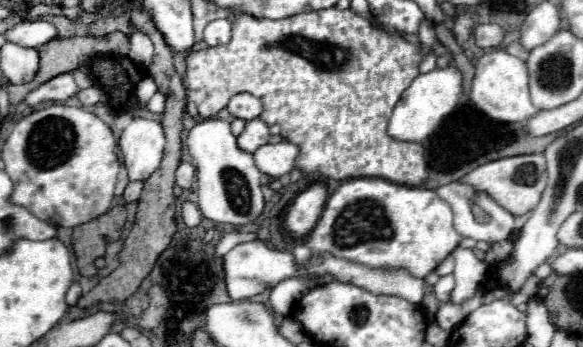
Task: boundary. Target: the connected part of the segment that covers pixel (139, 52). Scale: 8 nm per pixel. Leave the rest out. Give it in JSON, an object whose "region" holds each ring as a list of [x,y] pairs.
{"region":[[[134,30],[130,34],[130,52],[128,52],[128,58],[134,60],[136,64],[150,66],[152,52],[154,52],[154,44],[152,44],[150,36],[140,32],[140,30]]]}

